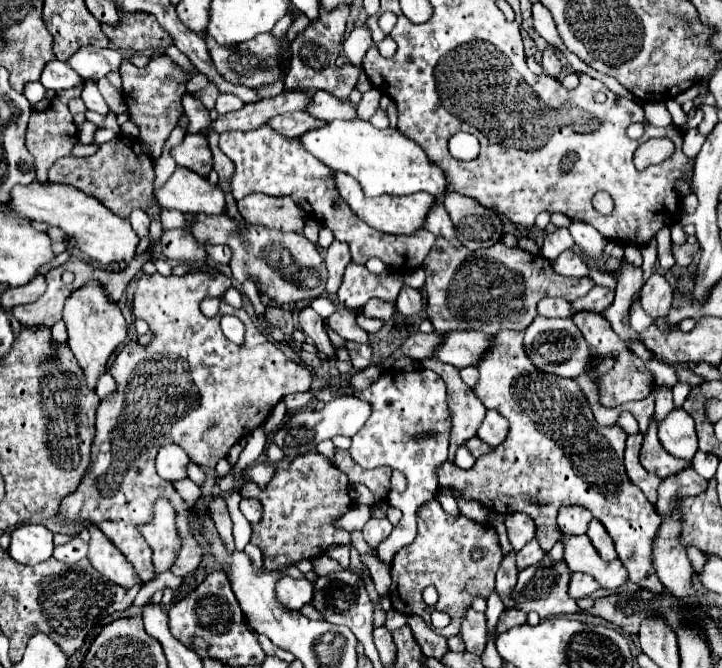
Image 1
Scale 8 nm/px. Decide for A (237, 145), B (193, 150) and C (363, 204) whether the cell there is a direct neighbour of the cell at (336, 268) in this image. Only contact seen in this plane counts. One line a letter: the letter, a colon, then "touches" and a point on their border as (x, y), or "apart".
A: touches (348, 247)
B: apart
C: apart

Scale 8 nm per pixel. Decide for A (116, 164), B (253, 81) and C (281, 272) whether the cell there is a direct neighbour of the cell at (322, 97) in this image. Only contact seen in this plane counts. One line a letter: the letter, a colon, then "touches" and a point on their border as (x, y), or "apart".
A: apart
B: apart
C: apart

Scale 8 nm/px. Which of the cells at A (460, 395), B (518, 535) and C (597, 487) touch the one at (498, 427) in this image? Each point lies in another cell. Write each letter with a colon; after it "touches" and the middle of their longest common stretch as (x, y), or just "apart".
A: touches (481, 422)
B: apart
C: touches (505, 420)

